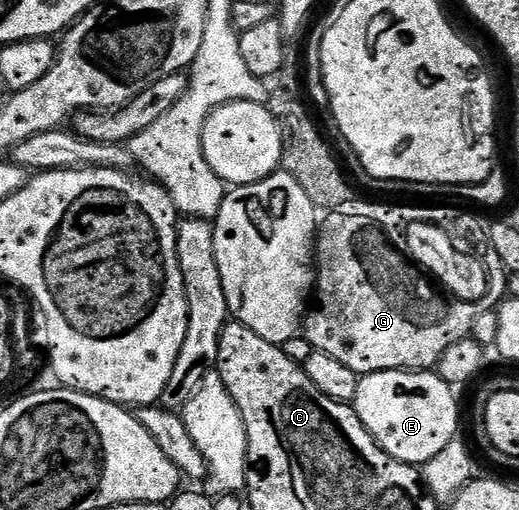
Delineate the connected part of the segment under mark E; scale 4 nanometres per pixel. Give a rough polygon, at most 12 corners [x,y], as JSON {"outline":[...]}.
{"outline":[[433,370],[362,376],[353,408],[391,458],[424,466],[458,435]]}

